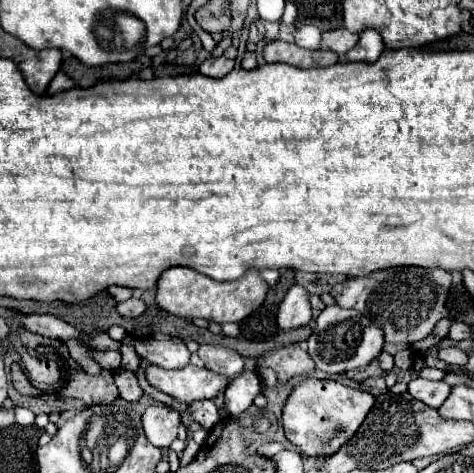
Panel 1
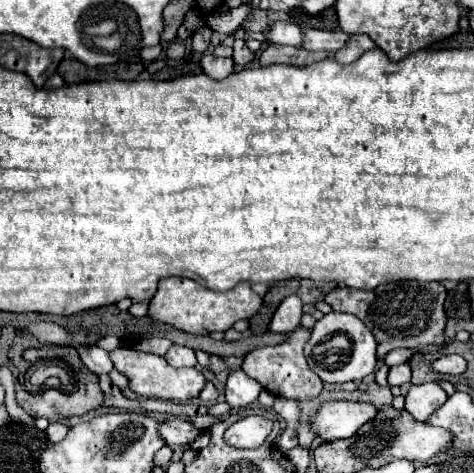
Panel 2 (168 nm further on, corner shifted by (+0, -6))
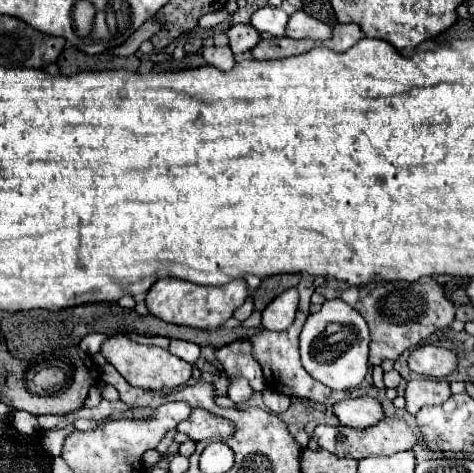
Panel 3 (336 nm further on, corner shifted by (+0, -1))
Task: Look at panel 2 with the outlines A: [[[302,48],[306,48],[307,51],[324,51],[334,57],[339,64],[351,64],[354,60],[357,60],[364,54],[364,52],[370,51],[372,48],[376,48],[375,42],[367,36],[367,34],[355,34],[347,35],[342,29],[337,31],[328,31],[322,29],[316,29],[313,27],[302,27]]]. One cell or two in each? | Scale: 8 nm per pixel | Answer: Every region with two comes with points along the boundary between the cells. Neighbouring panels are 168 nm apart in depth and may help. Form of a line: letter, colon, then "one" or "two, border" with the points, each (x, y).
A: two, border (349, 35), (345, 46), (332, 55)

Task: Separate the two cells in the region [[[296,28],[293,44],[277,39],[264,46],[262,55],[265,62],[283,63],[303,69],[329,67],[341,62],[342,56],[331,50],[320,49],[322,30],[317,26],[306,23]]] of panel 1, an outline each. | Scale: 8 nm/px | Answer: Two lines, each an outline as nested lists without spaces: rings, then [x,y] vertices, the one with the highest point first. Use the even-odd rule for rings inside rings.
[[[310,23],[297,25],[296,28],[294,33],[296,46],[306,48],[306,50],[320,50],[322,30],[319,30],[317,26],[310,25]]]
[[[274,40],[263,48],[263,58],[269,64],[283,63],[297,68],[329,67],[341,62],[340,55],[331,50],[306,50],[294,43]]]

